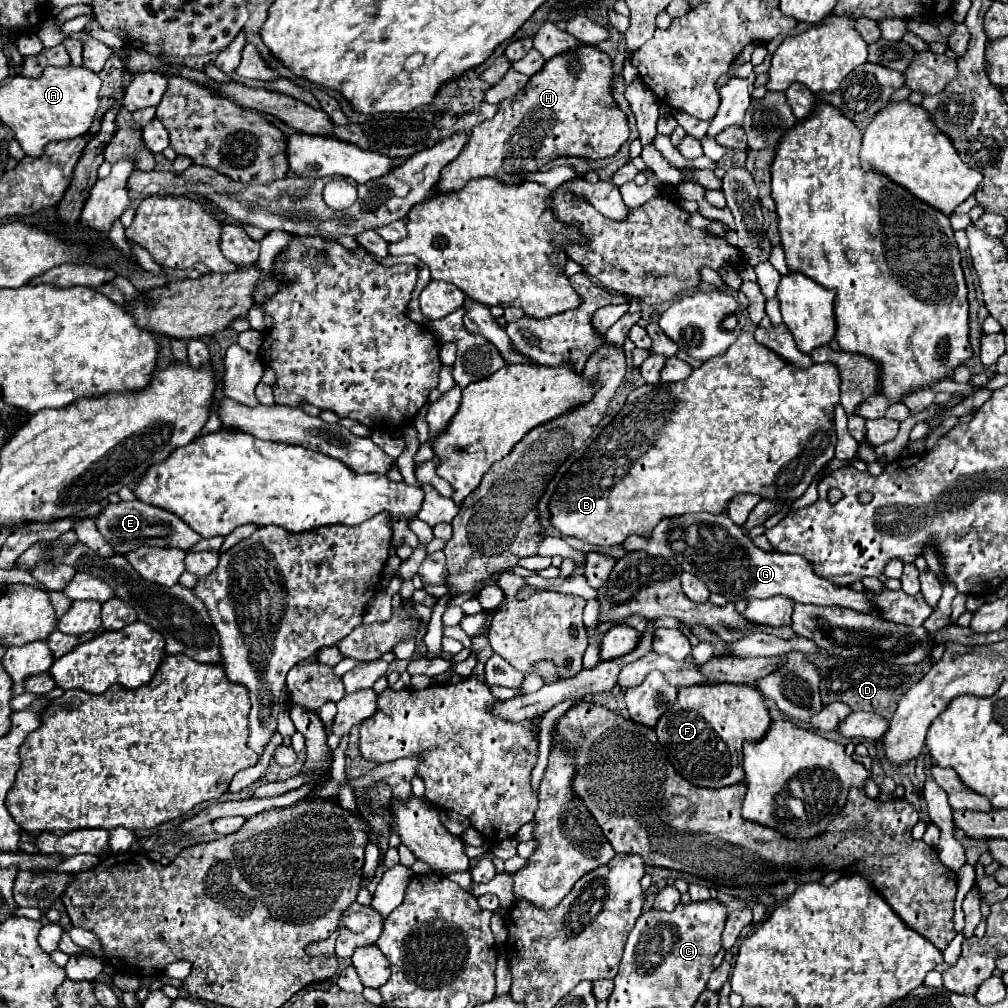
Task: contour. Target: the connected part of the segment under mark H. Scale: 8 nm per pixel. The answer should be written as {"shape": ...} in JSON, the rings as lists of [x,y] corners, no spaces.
{"shape":[[[580,45],[576,51],[566,51],[544,63],[544,71],[538,71],[530,77],[530,83],[524,87],[516,99],[504,99],[498,105],[498,113],[490,121],[482,121],[472,127],[468,147],[456,157],[454,163],[444,167],[438,191],[458,191],[470,179],[476,177],[500,177],[504,183],[522,183],[524,173],[538,171],[544,163],[562,155],[578,155],[588,159],[612,157],[622,143],[626,143],[630,129],[628,117],[612,97],[612,59],[608,53],[600,51],[594,45]]]}

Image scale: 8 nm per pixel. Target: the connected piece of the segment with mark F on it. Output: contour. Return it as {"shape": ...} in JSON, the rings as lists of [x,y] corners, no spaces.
{"shape":[[[754,685],[680,687],[676,703],[656,723],[656,735],[674,769],[698,787],[728,787],[744,779],[742,743],[756,741],[770,727],[770,713]]]}

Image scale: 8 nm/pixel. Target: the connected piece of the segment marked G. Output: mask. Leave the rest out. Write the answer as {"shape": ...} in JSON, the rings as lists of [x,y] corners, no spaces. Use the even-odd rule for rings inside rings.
{"shape":[[[688,513],[672,519],[660,519],[660,523],[652,529],[650,535],[630,535],[624,541],[626,551],[644,551],[648,555],[660,555],[666,559],[676,559],[684,571],[700,577],[712,593],[720,593],[728,597],[728,601],[752,599],[752,597],[772,597],[786,595],[798,603],[814,603],[814,605],[840,605],[862,613],[874,613],[872,605],[864,597],[850,587],[834,585],[812,571],[812,565],[802,555],[764,551],[752,543],[752,539],[744,533],[744,529],[728,515],[712,515],[704,513]]]}

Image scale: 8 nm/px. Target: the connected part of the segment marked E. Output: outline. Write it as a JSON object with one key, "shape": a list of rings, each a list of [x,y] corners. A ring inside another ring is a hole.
{"shape":[[[142,501],[110,503],[96,517],[96,527],[98,527],[100,535],[104,535],[104,539],[108,539],[108,543],[112,545],[112,549],[116,553],[120,553],[120,555],[126,555],[128,551],[134,551],[136,547],[142,547],[142,545],[178,547],[182,551],[190,551],[202,539],[180,517],[176,517],[170,511],[164,511],[160,507],[142,503]]]}

